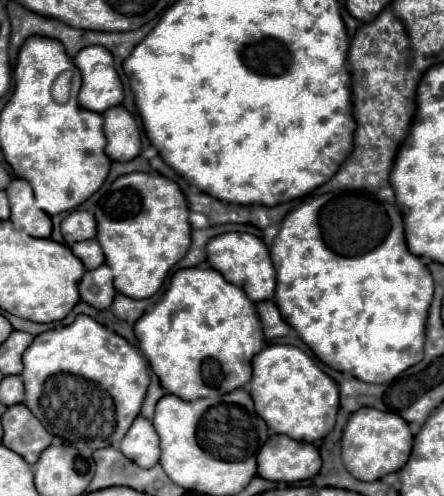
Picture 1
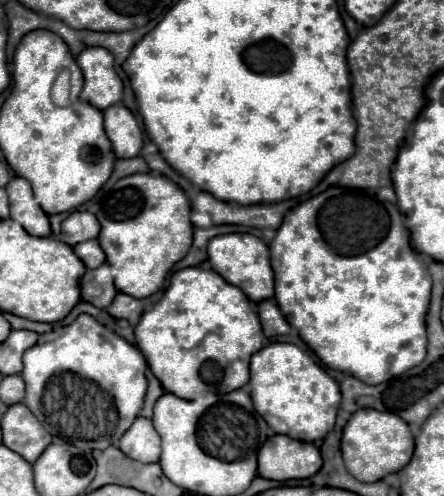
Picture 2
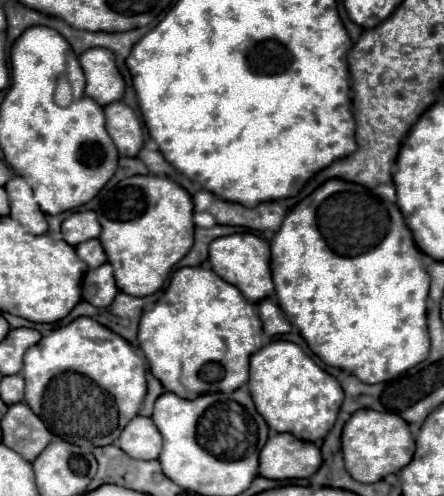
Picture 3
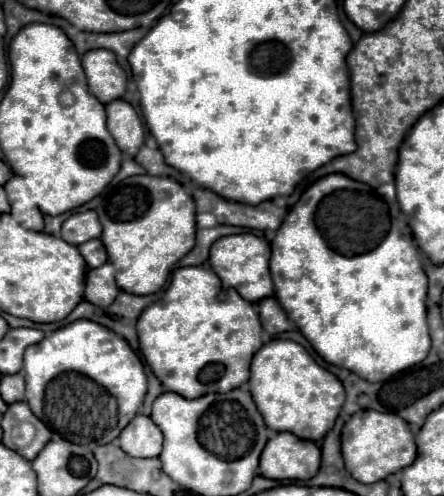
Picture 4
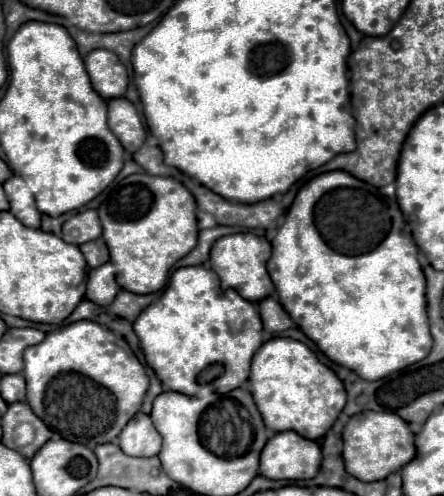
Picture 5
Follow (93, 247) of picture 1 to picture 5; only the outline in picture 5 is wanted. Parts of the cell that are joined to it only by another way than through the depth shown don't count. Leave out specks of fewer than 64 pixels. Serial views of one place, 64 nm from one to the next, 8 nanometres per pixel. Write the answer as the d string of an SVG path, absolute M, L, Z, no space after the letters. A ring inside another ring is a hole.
M102 238L82 244L80 250L84 252L84 258L86 258L86 262L88 262L90 268L98 268L100 264L106 264L106 262L110 260L110 256L108 256L108 248L106 248L106 244L104 244Z

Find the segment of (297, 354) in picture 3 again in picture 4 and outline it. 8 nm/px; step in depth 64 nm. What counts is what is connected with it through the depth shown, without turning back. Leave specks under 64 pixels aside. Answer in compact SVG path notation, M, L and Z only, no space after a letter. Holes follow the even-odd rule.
M270 340L256 352L256 356L252 358L248 390L256 400L258 412L264 416L264 422L268 424L268 428L276 432L292 432L302 440L312 440L312 442L322 440L326 432L332 430L334 420L344 404L342 382L334 374L330 374L326 368L318 366L316 360L306 352L306 348L292 340Z

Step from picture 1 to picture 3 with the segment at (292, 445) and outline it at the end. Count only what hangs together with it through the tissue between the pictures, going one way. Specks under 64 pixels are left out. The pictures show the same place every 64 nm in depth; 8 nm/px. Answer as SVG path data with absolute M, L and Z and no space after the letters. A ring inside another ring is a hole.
M274 434L260 450L260 476L272 480L310 478L320 464L320 450L292 434Z

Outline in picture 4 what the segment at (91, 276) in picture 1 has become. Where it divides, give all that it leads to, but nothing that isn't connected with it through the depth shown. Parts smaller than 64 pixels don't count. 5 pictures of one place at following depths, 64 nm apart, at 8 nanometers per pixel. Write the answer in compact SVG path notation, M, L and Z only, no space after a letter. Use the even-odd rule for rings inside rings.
M110 262L88 272L84 300L92 302L94 306L110 306L118 296L118 292L120 290L114 282L114 268Z

